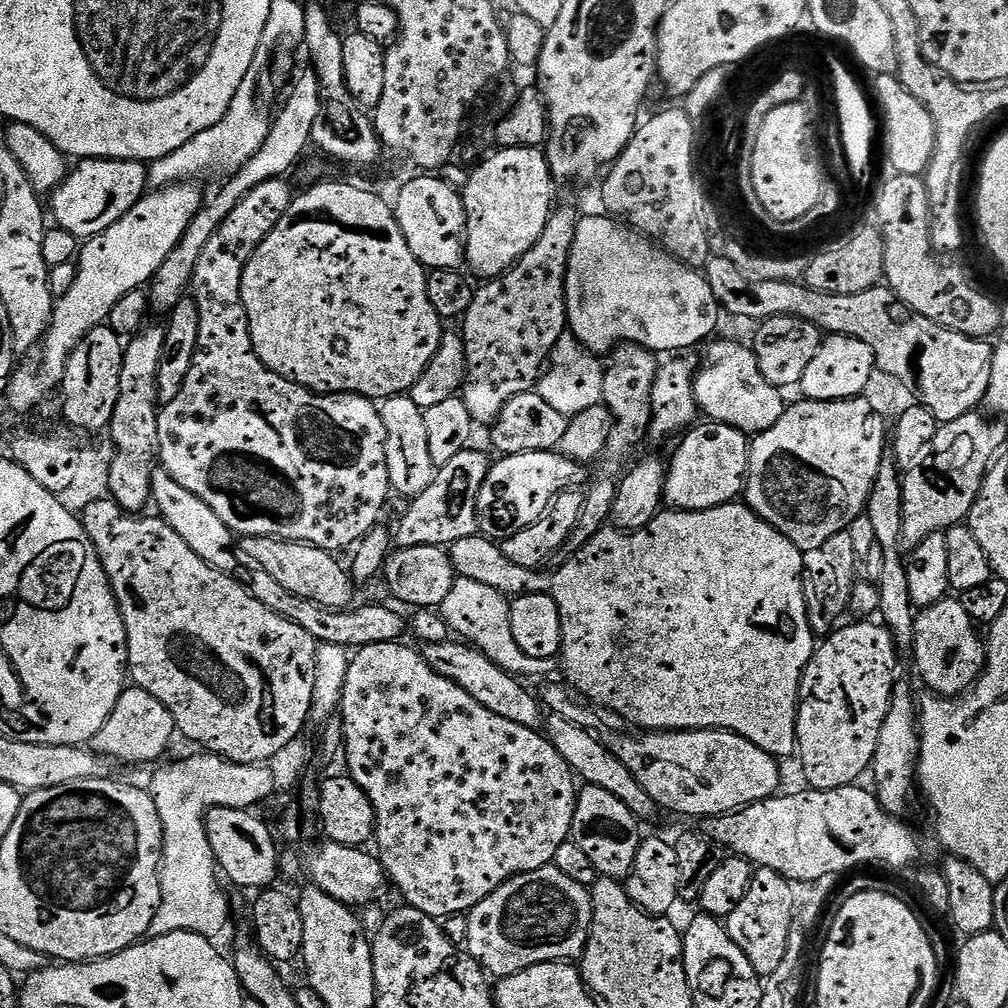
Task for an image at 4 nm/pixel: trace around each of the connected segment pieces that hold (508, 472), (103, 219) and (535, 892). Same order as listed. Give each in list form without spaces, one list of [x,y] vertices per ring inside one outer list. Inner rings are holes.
[[[558,450],[501,455],[499,459],[497,464],[495,461],[489,467],[476,503],[479,535],[497,542],[518,534],[518,530],[526,530],[526,526],[542,518],[546,506],[558,498],[558,494],[579,489],[590,480],[589,469],[585,465],[566,458]]]
[[[85,157],[69,171],[63,183],[55,189],[48,208],[57,227],[66,229],[78,240],[96,237],[118,222],[126,211],[132,209],[148,190],[150,172],[143,161],[112,160]]]
[[[549,866],[498,886],[490,898],[467,913],[467,920],[468,955],[484,967],[489,977],[503,978],[546,962],[579,961],[592,933],[592,898],[585,885]]]

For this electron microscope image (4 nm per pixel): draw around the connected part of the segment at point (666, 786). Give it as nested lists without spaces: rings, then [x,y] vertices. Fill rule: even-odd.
[[[559,683],[545,686],[544,696],[542,695],[543,707],[551,715],[566,718],[566,722],[574,722],[600,739],[619,758],[622,766],[630,770],[630,774],[642,786],[642,790],[646,790],[646,794],[650,794],[650,798],[654,798],[654,802],[659,804],[665,813],[677,812],[680,816],[696,816],[695,818],[725,816],[728,812],[740,811],[747,804],[769,800],[781,791],[781,761],[775,756],[766,754],[766,750],[754,746],[754,742],[750,742],[745,736],[738,735],[737,732],[726,732],[722,728],[697,728],[686,732],[644,730],[639,734],[635,731],[620,732],[622,720],[617,713],[597,710],[579,699],[572,700],[573,689],[567,683]]]

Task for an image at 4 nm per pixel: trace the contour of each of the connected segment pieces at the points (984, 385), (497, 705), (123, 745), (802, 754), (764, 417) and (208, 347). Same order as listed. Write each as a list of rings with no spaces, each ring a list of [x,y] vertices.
[[[722,254],[713,255],[712,259],[708,261],[706,275],[710,290],[714,290],[714,298],[718,301],[721,309],[723,309],[727,315],[729,312],[732,316],[745,316],[748,320],[756,320],[755,322],[763,322],[770,316],[797,316],[808,322],[814,322],[814,326],[818,326],[821,333],[831,334],[833,336],[849,336],[850,338],[858,338],[862,342],[866,342],[866,346],[870,346],[870,350],[874,354],[877,369],[879,369],[881,373],[884,371],[886,375],[893,376],[896,380],[901,380],[901,382],[904,383],[901,385],[911,386],[918,397],[919,403],[928,408],[930,414],[934,414],[934,418],[940,424],[954,422],[958,418],[962,418],[966,413],[979,409],[984,403],[984,395],[992,381],[993,345],[989,343],[988,340],[975,340],[973,336],[958,334],[954,330],[950,330],[938,322],[930,322],[930,318],[922,318],[922,314],[918,314],[913,308],[909,308],[907,304],[896,299],[892,294],[891,288],[887,286],[877,286],[870,290],[862,290],[862,294],[830,294],[829,292],[823,292],[822,290],[814,290],[813,288],[809,288],[807,284],[794,280],[754,280],[750,276],[745,276],[740,269],[734,266],[734,262],[730,262]]]
[[[450,638],[441,644],[424,644],[422,648],[424,661],[442,678],[450,678],[457,688],[466,690],[474,702],[486,706],[490,714],[498,714],[498,718],[506,718],[510,722],[518,722],[518,726],[539,729],[542,724],[542,704],[523,688],[521,681],[502,670],[486,654],[467,642]]]
[[[128,686],[118,698],[118,706],[110,714],[106,726],[102,726],[90,742],[90,747],[93,752],[112,762],[121,760],[124,764],[155,765],[155,760],[171,746],[172,736],[176,735],[176,723],[170,710],[166,710],[158,698],[146,694],[146,690]]]
[[[880,622],[842,627],[837,627],[812,653],[812,661],[805,666],[804,677],[800,680],[794,743],[798,749],[798,761],[804,767],[804,776],[808,779],[807,787],[817,792],[855,785],[859,781],[856,779],[871,769],[872,759],[880,745],[882,722],[886,722],[892,692],[898,683],[898,649],[892,631]]]
[[[720,340],[717,344],[709,343],[708,360],[712,365],[708,369],[697,371],[694,377],[694,391],[696,394],[696,407],[701,413],[704,412],[709,421],[726,426],[734,426],[746,434],[755,434],[770,430],[778,418],[782,418],[786,407],[785,393],[781,389],[770,386],[766,378],[762,378],[762,370],[758,370],[758,358],[751,347],[744,344],[735,344],[732,340]]]
[[[281,178],[262,182],[262,186],[254,186],[230,214],[226,214],[226,222],[214,230],[214,238],[206,242],[206,250],[198,254],[198,266],[192,275],[192,286],[190,289],[191,299],[195,300],[198,306],[198,346],[194,354],[194,362],[190,362],[190,374],[186,374],[186,382],[182,382],[182,390],[178,390],[177,396],[169,404],[159,409],[158,418],[158,453],[159,467],[166,469],[174,482],[179,482],[190,494],[202,498],[230,531],[236,533],[237,537],[257,536],[258,538],[274,538],[275,540],[293,540],[299,544],[309,544],[315,548],[321,548],[333,554],[340,554],[343,548],[351,549],[373,527],[381,523],[380,511],[384,503],[390,497],[390,485],[388,483],[388,467],[386,466],[386,426],[382,426],[380,409],[373,401],[366,396],[353,396],[351,394],[317,394],[309,392],[301,384],[290,382],[278,374],[274,374],[258,358],[258,354],[252,349],[250,338],[250,326],[246,318],[246,310],[242,306],[242,274],[254,258],[254,250],[266,242],[270,230],[278,226],[282,214],[290,210],[294,199],[294,191],[288,185],[287,179]]]

